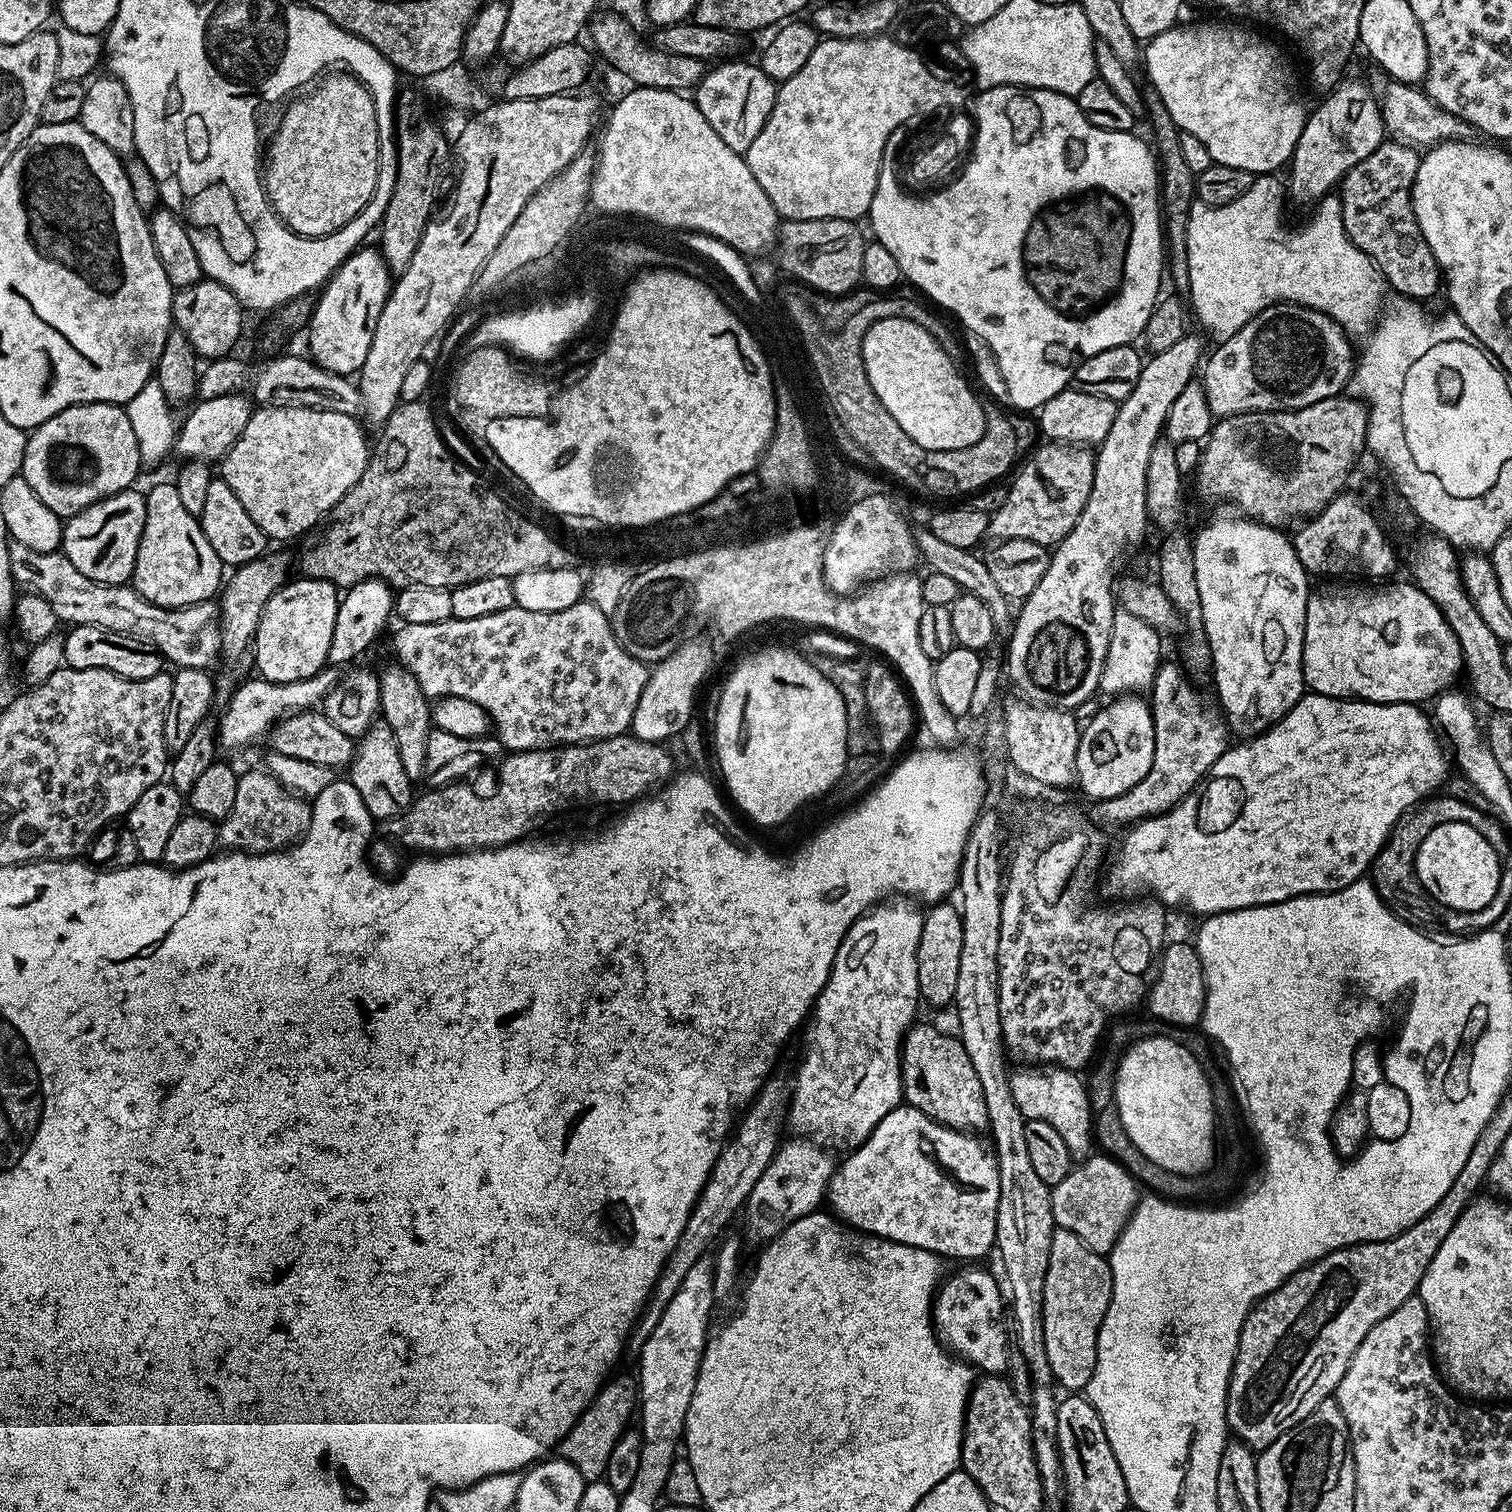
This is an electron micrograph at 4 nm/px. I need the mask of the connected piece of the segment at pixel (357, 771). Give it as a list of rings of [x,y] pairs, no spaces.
[[[383,722],[372,724],[370,730],[366,730],[366,734],[356,740],[356,752],[350,765],[350,779],[362,802],[366,802],[366,810],[370,810],[373,821],[392,820],[413,802],[414,781],[402,767],[398,742],[394,742],[394,730],[390,730],[390,726]]]

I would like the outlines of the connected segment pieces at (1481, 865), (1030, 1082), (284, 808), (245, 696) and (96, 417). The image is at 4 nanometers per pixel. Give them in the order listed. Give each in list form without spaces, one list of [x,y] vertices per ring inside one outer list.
[[[1446,822],[1442,826],[1434,826],[1430,834],[1426,834],[1421,848],[1414,859],[1414,873],[1422,886],[1439,902],[1452,908],[1453,913],[1471,914],[1490,906],[1494,894],[1498,894],[1500,885],[1500,855],[1496,848],[1486,840],[1473,826],[1466,822]]]
[[[1020,1066],[1009,1075],[1008,1081],[1025,1121],[1050,1122],[1062,1142],[1066,1142],[1073,1161],[1083,1162],[1094,1152],[1094,1113],[1085,1081],[1076,1076],[1079,1075],[1075,1071],[1055,1066]]]
[[[271,772],[239,773],[234,810],[218,824],[218,844],[233,852],[279,852],[302,840],[312,821],[312,806],[305,797],[285,788]]]
[[[325,667],[323,672],[314,674],[310,678],[302,678],[298,682],[270,682],[253,678],[248,680],[240,689],[238,687],[228,696],[226,705],[228,709],[218,719],[218,744],[224,748],[244,748],[255,740],[260,740],[269,735],[272,727],[287,716],[293,716],[299,712],[311,712],[317,706],[323,705],[324,700],[330,694],[330,690],[336,684],[338,672],[335,667]]]
[[[75,404],[31,429],[22,469],[24,480],[30,482],[30,490],[34,490],[34,494],[38,494],[38,498],[62,518],[78,514],[94,502],[133,487],[139,472],[142,472],[142,465],[138,438],[134,438],[127,411],[118,404]]]

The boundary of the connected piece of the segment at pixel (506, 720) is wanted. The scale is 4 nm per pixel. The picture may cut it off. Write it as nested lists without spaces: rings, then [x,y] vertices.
[[[581,598],[578,603],[569,606],[567,610],[554,610],[553,612],[526,610],[513,606],[506,610],[498,610],[498,614],[486,614],[486,618],[443,620],[442,622],[430,622],[426,626],[404,624],[397,630],[396,637],[392,640],[392,648],[396,651],[395,659],[406,670],[410,670],[414,678],[418,678],[418,686],[422,686],[422,690],[429,698],[457,696],[458,698],[470,698],[470,702],[478,702],[478,706],[486,710],[496,739],[509,753],[554,748],[561,744],[587,744],[594,740],[611,740],[614,736],[625,735],[631,729],[634,710],[638,706],[638,698],[642,698],[642,690],[646,686],[650,671],[649,665],[626,654],[623,646],[616,641],[609,613],[598,610],[598,606],[594,606],[587,598]]]

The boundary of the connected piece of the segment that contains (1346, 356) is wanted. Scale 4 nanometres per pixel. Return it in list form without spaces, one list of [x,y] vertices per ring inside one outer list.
[[[1271,304],[1238,334],[1217,343],[1202,368],[1202,383],[1213,417],[1237,416],[1247,412],[1296,412],[1299,408],[1339,396],[1348,387],[1354,367],[1354,348],[1349,333],[1337,320],[1301,304]]]

